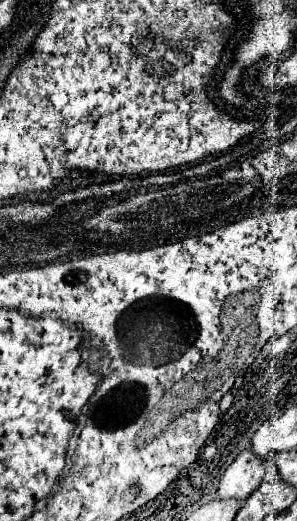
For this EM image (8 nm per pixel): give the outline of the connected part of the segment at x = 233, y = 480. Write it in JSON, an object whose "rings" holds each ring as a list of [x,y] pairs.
{"rings":[[[243,450],[235,462],[225,470],[219,482],[219,498],[235,498],[239,502],[247,500],[263,482],[265,462],[259,460],[251,450]]]}

